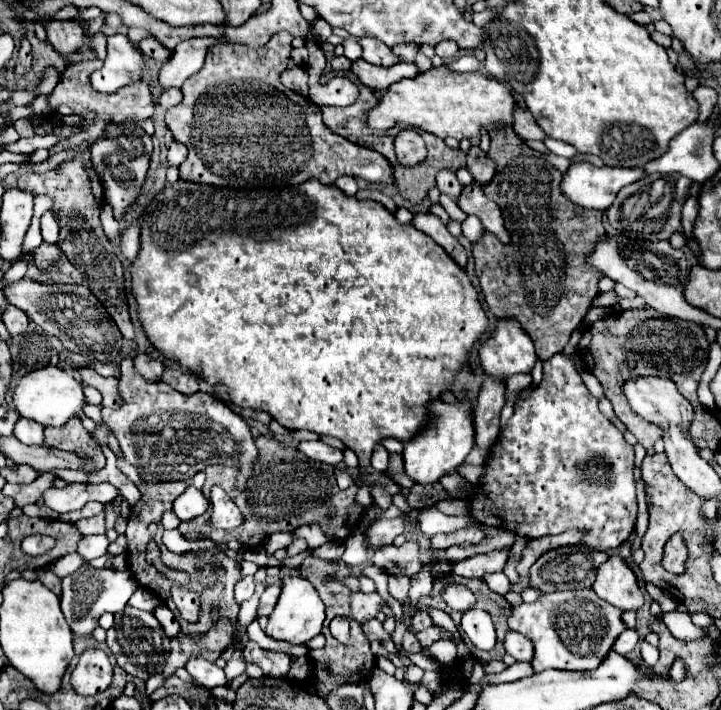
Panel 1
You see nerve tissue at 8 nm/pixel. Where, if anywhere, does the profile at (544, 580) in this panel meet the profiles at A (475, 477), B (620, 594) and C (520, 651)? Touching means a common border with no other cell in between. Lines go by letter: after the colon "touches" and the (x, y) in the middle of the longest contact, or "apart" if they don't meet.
A: apart
B: touches (596, 571)
C: apart

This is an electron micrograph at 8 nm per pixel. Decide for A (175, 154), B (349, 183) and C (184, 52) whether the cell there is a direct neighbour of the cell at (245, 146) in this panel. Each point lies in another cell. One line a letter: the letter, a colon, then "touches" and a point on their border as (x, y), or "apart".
A: touches (187, 151)
B: touches (344, 175)
C: touches (202, 64)

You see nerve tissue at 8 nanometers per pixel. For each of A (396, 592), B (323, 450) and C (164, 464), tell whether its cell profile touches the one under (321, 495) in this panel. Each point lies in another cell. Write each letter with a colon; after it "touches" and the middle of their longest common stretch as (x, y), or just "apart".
A: apart
B: touches (314, 460)
C: touches (238, 470)

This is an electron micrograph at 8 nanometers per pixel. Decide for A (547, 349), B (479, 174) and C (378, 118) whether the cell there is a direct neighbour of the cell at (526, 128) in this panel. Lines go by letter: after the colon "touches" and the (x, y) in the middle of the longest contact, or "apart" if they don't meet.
A: touches (516, 134)
B: apart
C: touches (512, 115)

